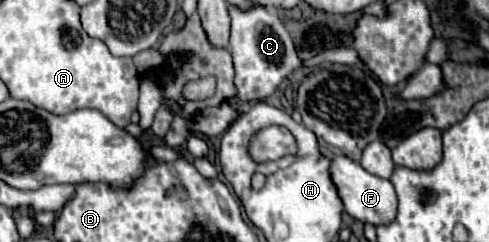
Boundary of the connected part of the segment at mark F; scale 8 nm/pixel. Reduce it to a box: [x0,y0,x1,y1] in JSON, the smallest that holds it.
[331,156,397,226]

